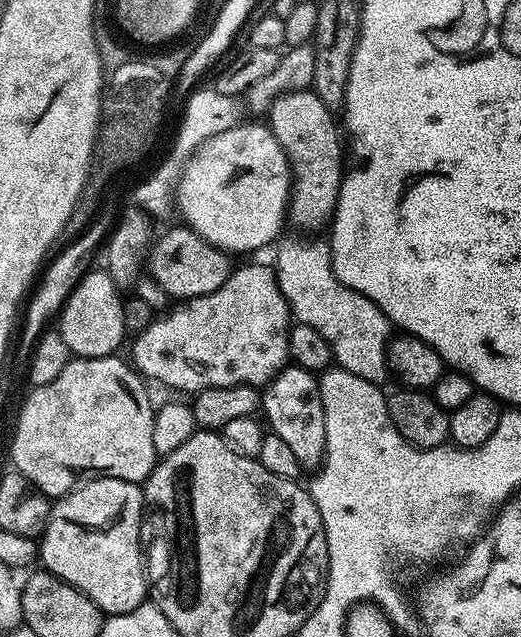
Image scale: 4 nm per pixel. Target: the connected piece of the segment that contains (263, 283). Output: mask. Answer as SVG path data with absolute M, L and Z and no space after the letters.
M248 263L245 267L240 267L229 274L228 280L225 281L218 289L214 289L214 293L206 293L199 295L193 299L183 300L179 305L173 306L167 313L161 314L159 317L153 318L144 331L135 336L136 344L132 347L131 362L134 364L141 376L147 377L149 380L161 379L168 387L173 387L176 391L189 391L195 393L205 391L211 387L233 387L239 383L246 384L247 387L257 389L263 388L271 381L279 371L284 370L289 362L290 356L288 353L288 333L290 330L290 312L288 310L288 302L282 293L282 289L276 280L275 270L271 266L268 267L264 263Z

